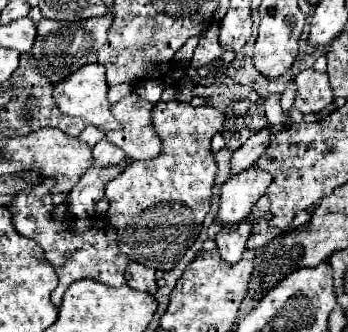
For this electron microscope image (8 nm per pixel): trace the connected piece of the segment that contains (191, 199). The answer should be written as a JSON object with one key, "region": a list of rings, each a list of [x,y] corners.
{"region":[[[157,102],[151,114],[151,126],[161,138],[161,152],[149,162],[129,162],[125,170],[105,186],[105,196],[109,200],[107,220],[119,234],[119,250],[129,256],[129,260],[145,264],[155,270],[171,270],[187,252],[187,248],[197,240],[205,214],[209,212],[211,188],[215,184],[217,164],[211,152],[211,138],[223,128],[225,114],[217,108],[191,106],[185,102]]]}

